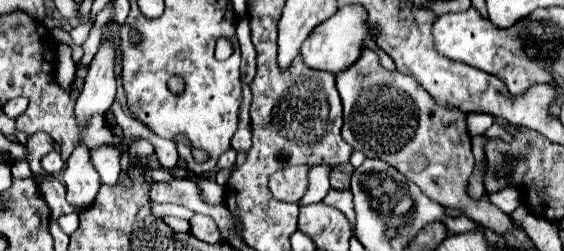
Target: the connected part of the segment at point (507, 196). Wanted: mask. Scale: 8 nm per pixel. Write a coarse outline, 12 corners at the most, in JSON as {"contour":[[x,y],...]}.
{"contour":[[517,186],[489,194],[499,210],[511,216],[521,206],[523,194]]}

